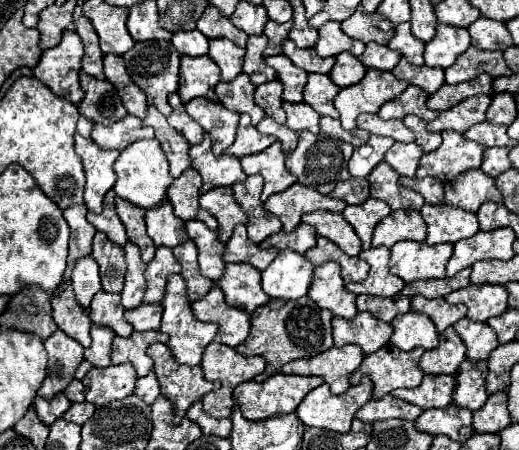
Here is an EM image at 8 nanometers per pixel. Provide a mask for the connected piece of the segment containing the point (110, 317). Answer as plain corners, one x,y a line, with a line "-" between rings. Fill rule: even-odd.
99,292
95,294
91,308
89,308
89,318
97,326
107,326
111,328
117,336
131,336
133,326
123,318
125,308
121,306
121,296
119,294
107,294

